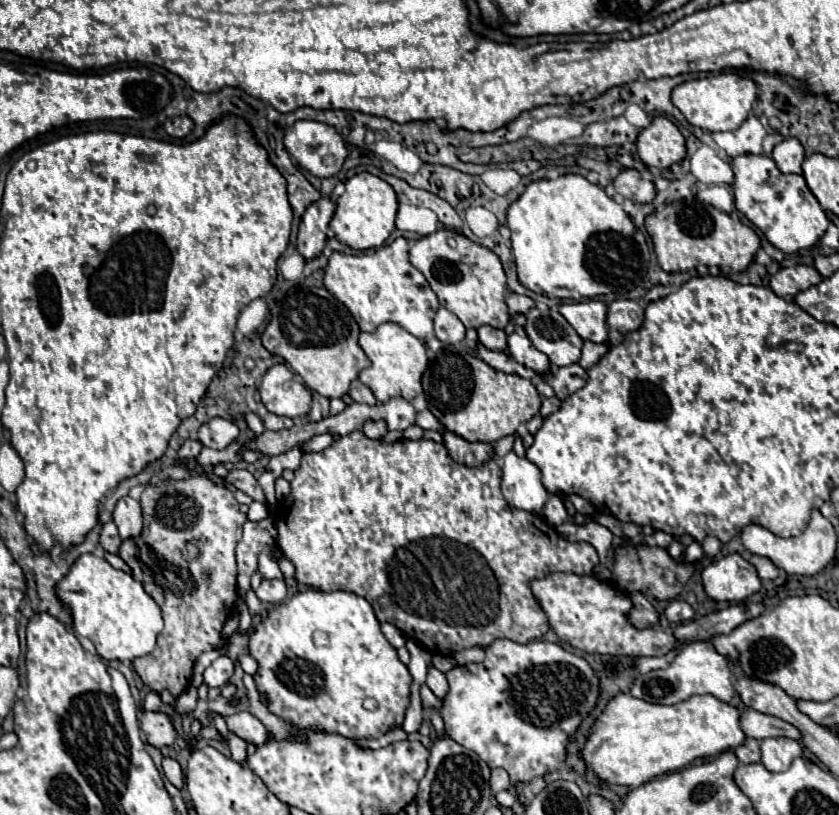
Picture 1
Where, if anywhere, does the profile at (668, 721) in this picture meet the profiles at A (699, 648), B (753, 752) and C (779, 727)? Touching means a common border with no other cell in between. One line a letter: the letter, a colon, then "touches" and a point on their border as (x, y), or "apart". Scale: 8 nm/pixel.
A: touches (681, 701)
B: touches (740, 744)
C: touches (740, 724)

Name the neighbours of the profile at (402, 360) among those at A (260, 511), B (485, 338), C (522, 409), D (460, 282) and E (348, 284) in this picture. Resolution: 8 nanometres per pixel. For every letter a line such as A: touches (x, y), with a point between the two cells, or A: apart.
A: apart
B: apart
C: touches (421, 382)
D: apart
E: touches (399, 326)

